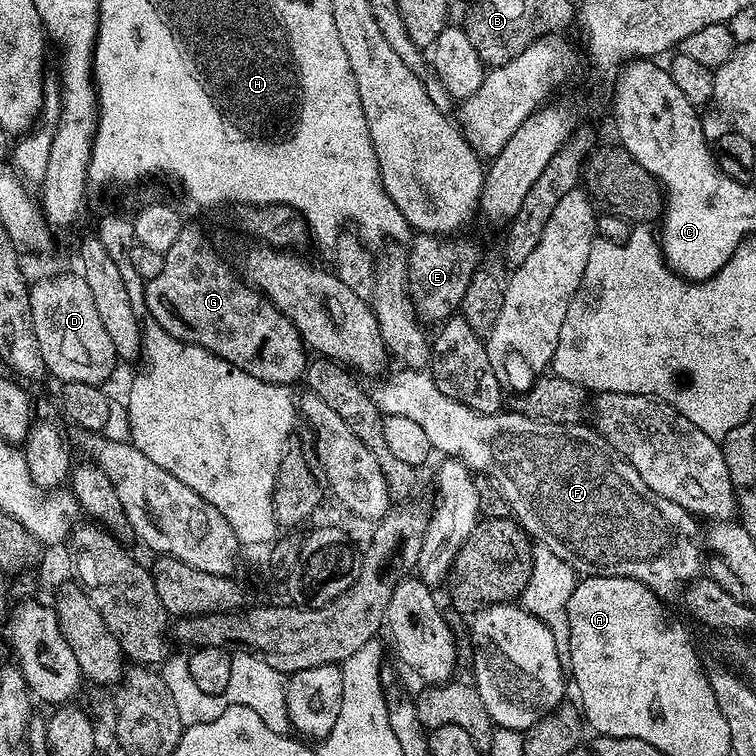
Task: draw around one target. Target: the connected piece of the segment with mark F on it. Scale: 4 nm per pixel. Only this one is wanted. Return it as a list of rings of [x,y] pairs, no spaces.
[[[398,371],[400,372],[394,376],[385,375],[383,378],[377,379],[375,381],[377,384],[370,388],[370,395],[373,403],[376,404],[377,410],[384,416],[410,418],[412,421],[418,422],[418,426],[422,426],[423,432],[430,437],[432,447],[437,453],[444,452],[440,454],[460,460],[467,468],[472,469],[473,473],[488,477],[492,485],[500,491],[502,498],[506,498],[509,513],[514,517],[516,523],[528,533],[529,537],[536,544],[544,544],[550,550],[554,550],[554,554],[558,554],[558,558],[562,558],[562,562],[569,564],[581,577],[621,576],[622,578],[630,578],[631,580],[642,582],[657,596],[669,598],[668,596],[674,595],[676,591],[677,595],[682,586],[687,585],[688,581],[695,580],[701,575],[700,544],[696,541],[697,517],[691,512],[687,512],[682,506],[670,502],[670,498],[662,498],[662,494],[654,494],[654,490],[650,490],[650,486],[646,486],[642,482],[642,478],[638,478],[638,470],[634,470],[634,466],[630,466],[621,456],[617,456],[612,447],[604,441],[603,436],[596,431],[595,427],[588,425],[587,428],[584,422],[552,424],[544,420],[534,420],[529,416],[525,416],[519,410],[513,410],[513,412],[501,410],[494,414],[481,414],[470,410],[468,406],[462,406],[462,402],[458,402],[454,398],[446,398],[446,394],[442,394],[442,390],[438,390],[438,386],[433,382],[431,371]]]

